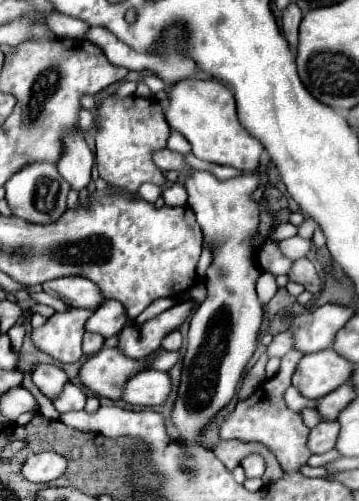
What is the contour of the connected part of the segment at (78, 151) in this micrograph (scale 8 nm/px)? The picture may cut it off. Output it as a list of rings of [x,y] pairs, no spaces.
[[[69,130],[65,134],[65,150],[57,160],[59,174],[71,184],[71,188],[81,190],[91,180],[93,152],[89,150],[81,130]]]

